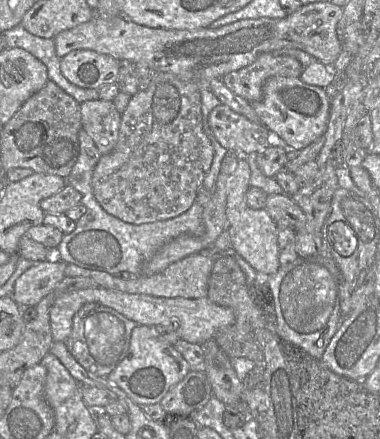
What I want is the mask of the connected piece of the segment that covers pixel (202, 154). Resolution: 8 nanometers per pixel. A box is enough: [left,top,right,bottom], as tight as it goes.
[91,72,214,224]

